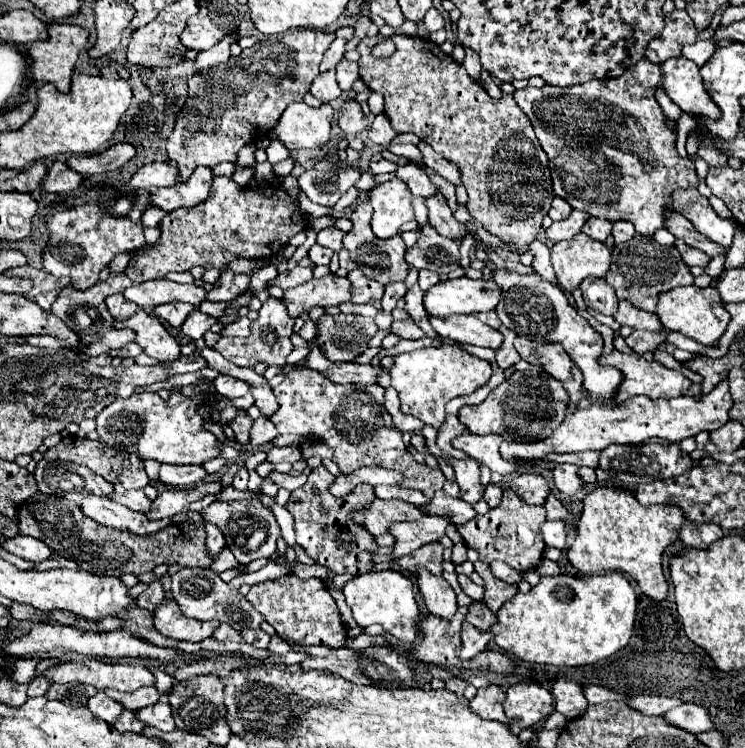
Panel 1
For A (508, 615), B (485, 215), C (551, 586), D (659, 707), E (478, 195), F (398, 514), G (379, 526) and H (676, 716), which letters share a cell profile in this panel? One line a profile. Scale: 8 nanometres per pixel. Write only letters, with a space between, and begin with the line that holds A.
A C
B E
D
F G
H

